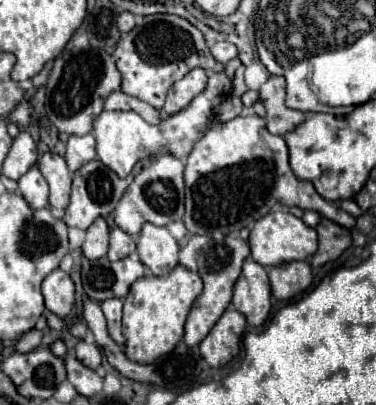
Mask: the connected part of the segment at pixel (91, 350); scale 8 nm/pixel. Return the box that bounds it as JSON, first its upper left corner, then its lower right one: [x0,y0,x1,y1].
[75,342,101,370]

